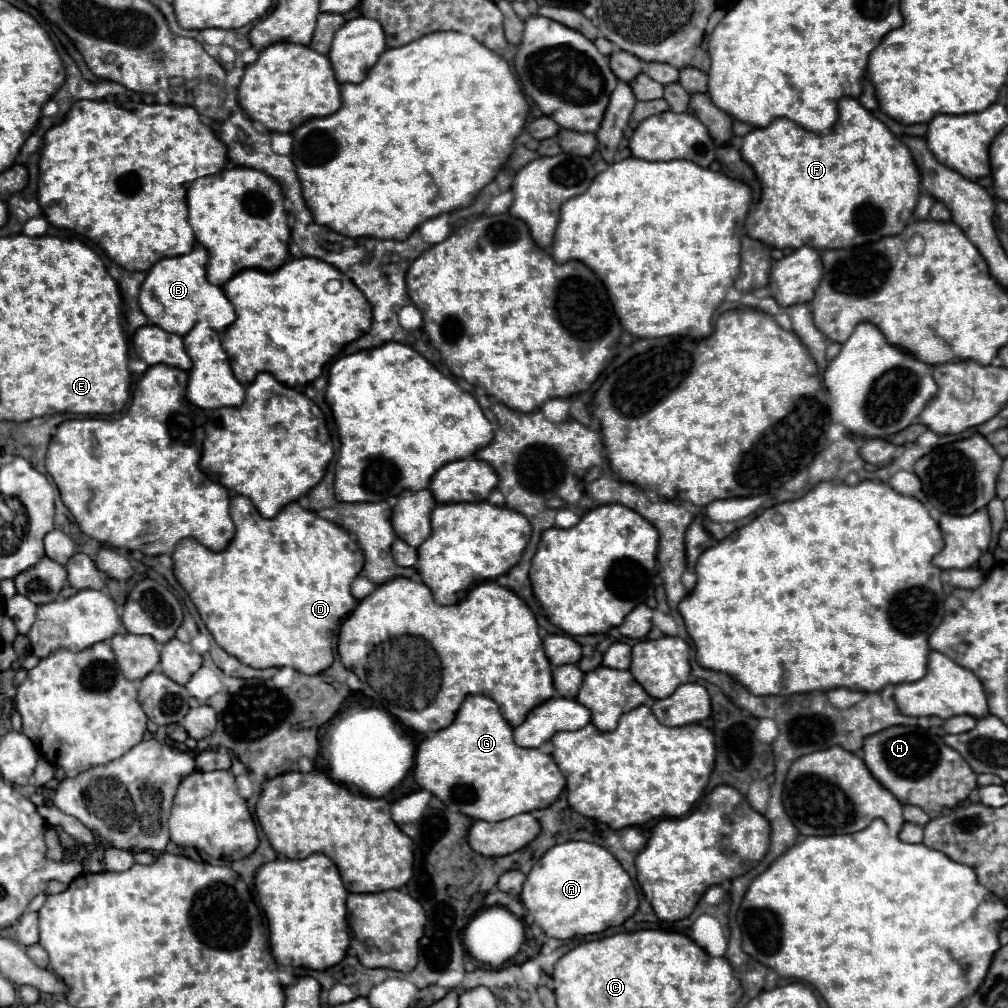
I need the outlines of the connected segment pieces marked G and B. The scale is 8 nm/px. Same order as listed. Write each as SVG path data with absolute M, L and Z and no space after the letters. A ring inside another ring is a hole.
M483 694L467 696L453 724L427 734L419 744L415 780L449 810L487 822L547 808L565 788L565 776L555 760L537 748L517 746L513 728L501 716L499 706Z
M195 244L193 252L185 256L163 258L149 270L141 286L139 306L151 324L157 324L159 328L165 328L165 332L173 332L179 336L185 336L201 320L205 320L217 332L233 324L233 320L237 318L233 304L227 300L221 286L215 286L207 280L207 260L209 252L201 244Z

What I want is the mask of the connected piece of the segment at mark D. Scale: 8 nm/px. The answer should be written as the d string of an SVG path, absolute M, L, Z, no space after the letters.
M233 496L231 498L231 518L235 522L237 534L231 540L231 544L229 544L227 550L213 552L213 550L201 546L197 540L185 538L185 540L179 542L179 546L177 546L175 554L173 554L173 562L175 562L173 572L175 572L175 578L179 580L179 584L191 596L193 604L197 606L197 610L201 614L201 620L205 622L205 626L213 634L215 642L227 654L235 656L237 660L241 660L243 664L247 664L251 668L273 668L273 666L281 668L281 666L289 666L289 668L295 668L297 672L303 672L303 674L319 674L319 672L327 670L333 664L333 636L335 636L335 632L337 632L337 628L341 624L341 618L345 618L353 610L353 606L357 604L357 600L351 594L351 584L359 576L359 572L363 570L363 552L359 550L357 542L349 536L349 532L345 528L341 528L341 526L337 526L337 524L321 518L313 510L301 508L297 502L287 504L275 518L263 518L247 496Z

